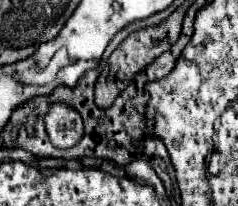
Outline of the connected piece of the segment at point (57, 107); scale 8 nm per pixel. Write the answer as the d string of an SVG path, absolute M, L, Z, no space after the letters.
M55 102L45 114L45 128L51 142L57 148L75 146L84 134L83 120L79 112L65 102Z

